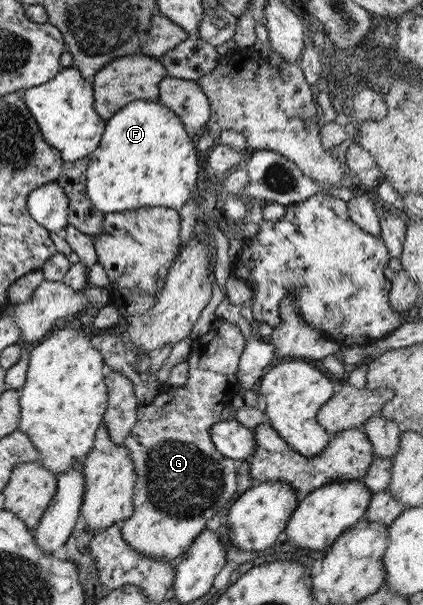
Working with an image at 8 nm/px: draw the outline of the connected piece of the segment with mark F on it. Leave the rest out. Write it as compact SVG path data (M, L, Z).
M135 100L126 103L107 121L97 147L88 155L85 171L86 194L96 210L104 214L131 211L143 207L178 210L190 198L201 164L197 163L195 139L189 137L183 123L159 101Z

